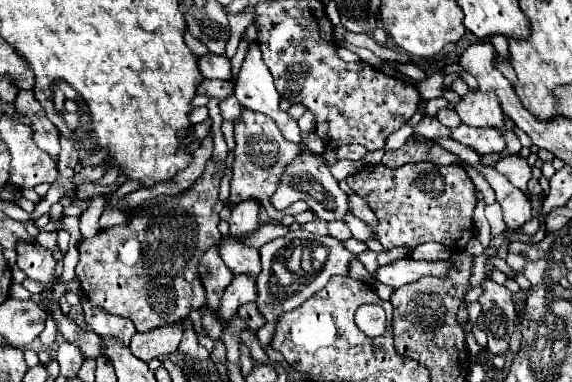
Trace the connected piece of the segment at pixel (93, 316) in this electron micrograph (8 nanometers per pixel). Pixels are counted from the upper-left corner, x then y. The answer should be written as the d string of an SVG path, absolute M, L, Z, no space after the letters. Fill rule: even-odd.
M86 298L82 300L82 308L84 308L86 324L92 332L96 332L98 336L116 336L126 346L130 344L132 336L136 334L136 328L128 318L114 316L110 312L106 312L104 308L100 308L100 306L92 306Z

